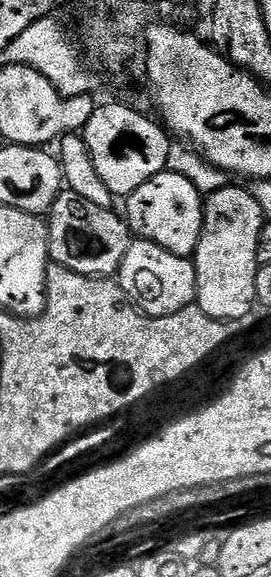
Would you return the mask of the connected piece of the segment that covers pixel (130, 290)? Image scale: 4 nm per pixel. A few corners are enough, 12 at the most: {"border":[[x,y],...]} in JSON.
{"border":[[132,241],[117,281],[148,318],[196,301],[194,261]]}

